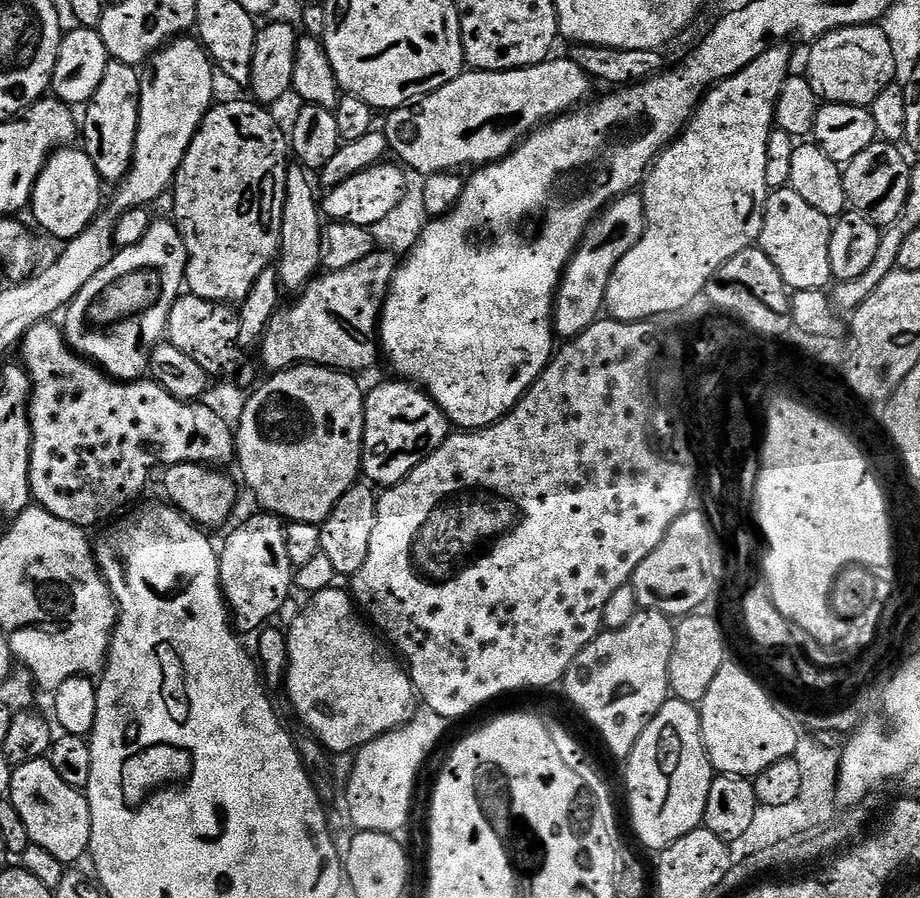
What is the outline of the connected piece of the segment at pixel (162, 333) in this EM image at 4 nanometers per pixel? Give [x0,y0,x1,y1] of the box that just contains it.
[62,219,188,382]

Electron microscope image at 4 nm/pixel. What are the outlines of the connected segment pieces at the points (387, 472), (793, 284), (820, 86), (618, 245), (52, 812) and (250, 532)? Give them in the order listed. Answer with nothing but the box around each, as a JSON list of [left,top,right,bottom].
[[362,378,450,490],[758,186,833,292],[806,24,895,106],[554,190,645,338],[10,759,92,866],[219,514,294,633]]

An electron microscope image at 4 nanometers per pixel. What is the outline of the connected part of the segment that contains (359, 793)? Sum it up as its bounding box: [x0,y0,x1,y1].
[346,718,431,834]

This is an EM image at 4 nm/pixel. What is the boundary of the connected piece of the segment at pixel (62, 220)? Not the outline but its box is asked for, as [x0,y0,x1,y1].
[30,146,102,242]

